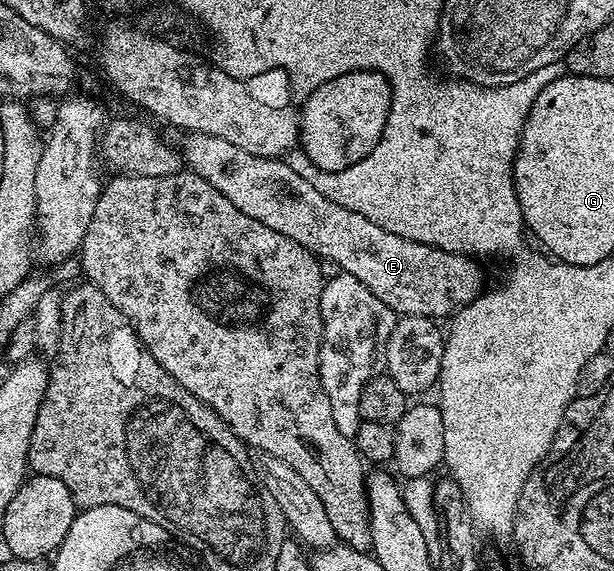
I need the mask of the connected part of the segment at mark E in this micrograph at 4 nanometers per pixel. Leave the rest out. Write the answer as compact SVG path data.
M185 133L184 139L178 142L182 151L182 162L191 173L205 178L238 212L246 212L258 224L266 224L266 228L274 228L274 232L282 232L290 240L302 244L317 259L330 259L340 266L342 273L354 276L374 293L382 303L386 304L398 316L422 316L433 320L447 319L455 315L463 306L470 306L472 301L485 289L484 274L475 257L467 254L451 254L438 250L435 246L427 246L421 242L411 242L409 238L398 236L394 232L386 232L386 228L378 228L366 216L354 212L350 208L342 208L334 200L326 200L314 184L306 184L302 176L298 176L295 165L284 163L280 158L263 158L229 144L227 140L218 140L218 136Z

